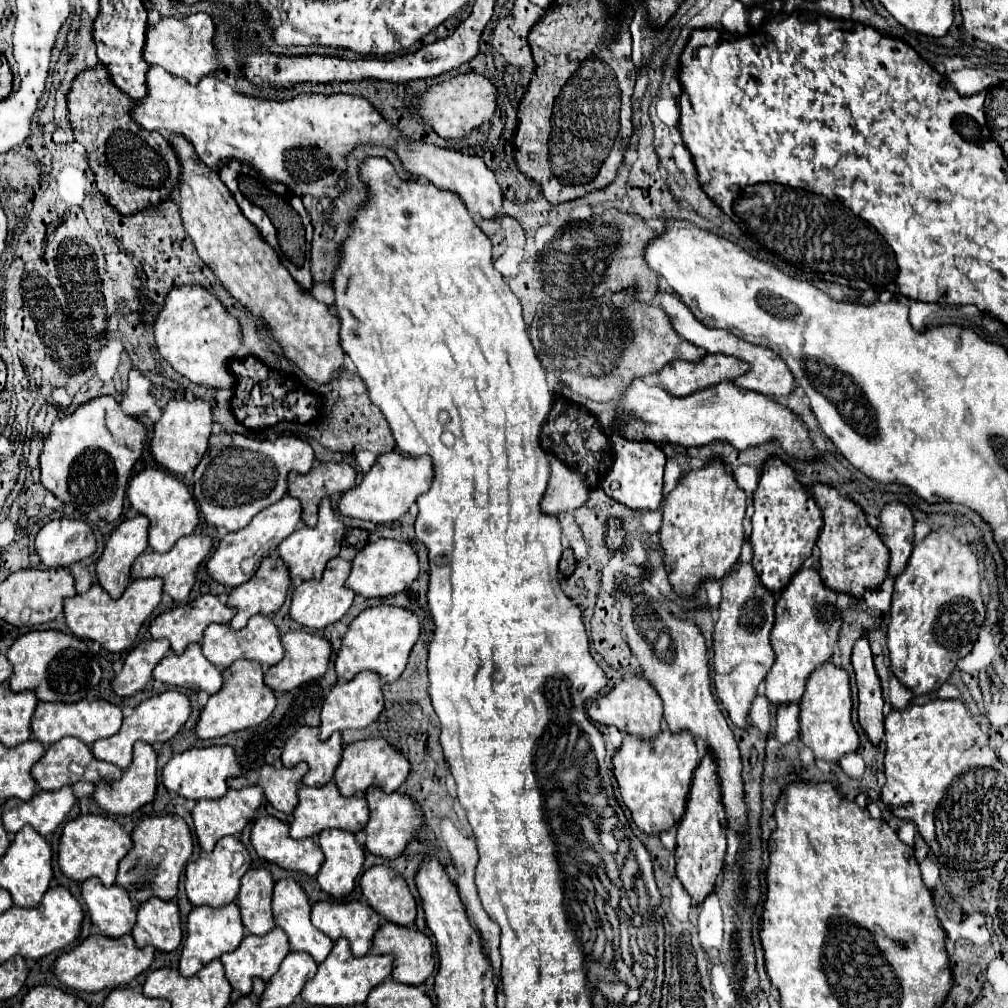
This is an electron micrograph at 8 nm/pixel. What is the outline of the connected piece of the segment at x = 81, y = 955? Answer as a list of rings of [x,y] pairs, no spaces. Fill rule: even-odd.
[[[93,934],[87,940],[83,940],[79,946],[75,946],[71,952],[65,952],[55,962],[55,976],[71,990],[79,992],[99,992],[105,988],[119,988],[129,984],[135,976],[145,972],[155,956],[155,948],[135,946],[135,940],[131,934],[111,940],[109,936]]]

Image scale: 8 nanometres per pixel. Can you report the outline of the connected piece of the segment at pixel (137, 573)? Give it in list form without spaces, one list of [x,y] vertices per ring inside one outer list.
[[[191,534],[191,536],[185,536],[185,538],[179,538],[177,544],[165,552],[165,554],[159,554],[159,552],[143,552],[141,556],[137,556],[137,560],[133,562],[133,568],[131,568],[131,578],[151,578],[151,576],[161,576],[165,580],[165,586],[163,590],[177,602],[185,602],[193,584],[197,582],[197,570],[201,566],[201,562],[209,556],[211,552],[211,546],[213,546],[213,538],[209,536],[203,536],[203,534]]]

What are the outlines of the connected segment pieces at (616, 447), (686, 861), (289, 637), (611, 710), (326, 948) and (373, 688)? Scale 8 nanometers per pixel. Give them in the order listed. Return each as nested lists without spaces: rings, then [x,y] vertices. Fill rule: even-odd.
[[[611,424],[605,428],[605,434],[613,448],[613,464],[603,480],[603,490],[607,496],[615,498],[617,502],[629,506],[631,510],[657,510],[663,500],[663,468],[665,468],[665,454],[657,444],[643,444],[639,440],[623,440],[619,432],[609,430]]]
[[[707,754],[695,772],[695,780],[691,786],[685,820],[677,826],[677,878],[691,896],[691,904],[699,906],[713,890],[719,872],[723,870],[723,858],[727,850],[727,818],[721,804],[719,780],[717,780],[717,766],[713,756]]]
[[[295,630],[295,632],[283,634],[281,642],[283,642],[283,648],[285,648],[285,658],[279,664],[275,664],[273,668],[269,668],[267,674],[265,674],[265,684],[271,690],[289,692],[303,682],[325,676],[327,666],[329,666],[329,658],[331,658],[331,650],[333,650],[331,642],[325,636],[311,634],[311,632],[305,632],[305,630]]]
[[[633,676],[623,680],[619,686],[615,686],[609,694],[599,696],[587,706],[587,714],[591,720],[605,724],[605,726],[615,726],[627,734],[635,734],[643,740],[651,740],[661,732],[661,722],[663,722],[663,704],[655,692],[655,688],[643,680],[641,676]]]
[[[285,878],[285,880],[279,880],[275,884],[275,892],[273,892],[273,914],[275,914],[275,924],[287,932],[291,950],[295,950],[295,952],[307,952],[319,964],[327,958],[327,954],[333,948],[333,940],[311,924],[311,920],[309,920],[309,916],[311,916],[311,904],[309,904],[309,898],[307,898],[303,886],[297,880]]]
[[[359,672],[359,676],[355,676],[353,680],[335,684],[333,690],[329,692],[321,710],[321,740],[327,740],[335,730],[365,728],[379,718],[381,710],[383,710],[383,692],[379,676],[375,676],[375,672]]]

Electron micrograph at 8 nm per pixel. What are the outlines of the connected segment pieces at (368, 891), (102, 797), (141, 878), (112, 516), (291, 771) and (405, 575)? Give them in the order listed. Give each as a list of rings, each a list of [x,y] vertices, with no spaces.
[[[373,866],[361,876],[361,890],[369,906],[389,922],[409,926],[415,922],[417,904],[407,880],[389,866]]]
[[[137,742],[135,750],[133,750],[133,762],[123,772],[123,778],[117,780],[117,782],[97,784],[95,800],[109,814],[131,814],[131,812],[139,810],[141,806],[153,802],[155,790],[157,790],[157,752],[155,752],[155,748],[151,744]]]
[[[149,816],[143,818],[133,830],[133,850],[125,856],[117,874],[117,884],[123,886],[135,904],[141,904],[153,896],[171,900],[177,894],[179,878],[193,854],[193,840],[187,822],[179,816]]]
[[[113,396],[91,398],[75,414],[53,424],[41,454],[41,484],[65,504],[99,510],[101,518],[115,522],[123,512],[129,476],[145,442],[145,424],[125,414]]]
[[[306,763],[297,764],[293,768],[263,766],[255,772],[231,778],[227,782],[231,788],[243,788],[243,786],[257,784],[265,790],[265,798],[273,804],[273,808],[277,808],[285,814],[291,814],[299,802],[297,790],[308,770],[309,767]]]
[[[377,540],[357,552],[357,556],[353,558],[353,570],[345,586],[365,598],[387,598],[407,590],[417,580],[417,576],[419,576],[419,556],[409,544],[399,540]]]

